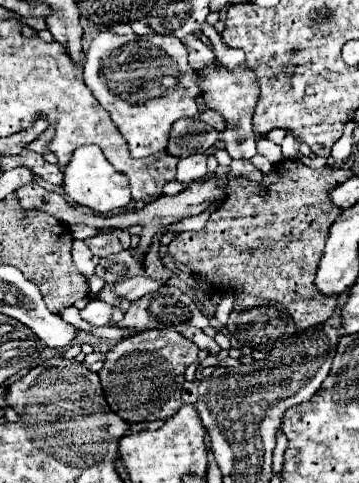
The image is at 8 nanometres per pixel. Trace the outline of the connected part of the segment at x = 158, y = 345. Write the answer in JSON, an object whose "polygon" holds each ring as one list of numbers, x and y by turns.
{"polygon":[[145,329,123,341,105,353,103,367,99,371,105,399,127,423,159,421,173,417,183,405,181,391,185,383,185,369,197,359,197,345,185,339,177,331]]}

